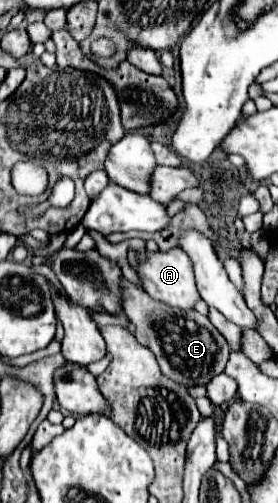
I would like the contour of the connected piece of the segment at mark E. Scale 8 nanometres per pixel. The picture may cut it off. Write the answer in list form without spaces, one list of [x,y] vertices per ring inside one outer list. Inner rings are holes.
[[[120,278],[120,292],[122,310],[136,324],[136,340],[154,352],[164,376],[182,386],[206,386],[212,376],[224,370],[224,364],[228,362],[230,354],[228,342],[206,316],[196,310],[186,310],[184,314],[180,308],[172,308],[164,302],[158,302],[148,296],[142,286],[126,278]]]

